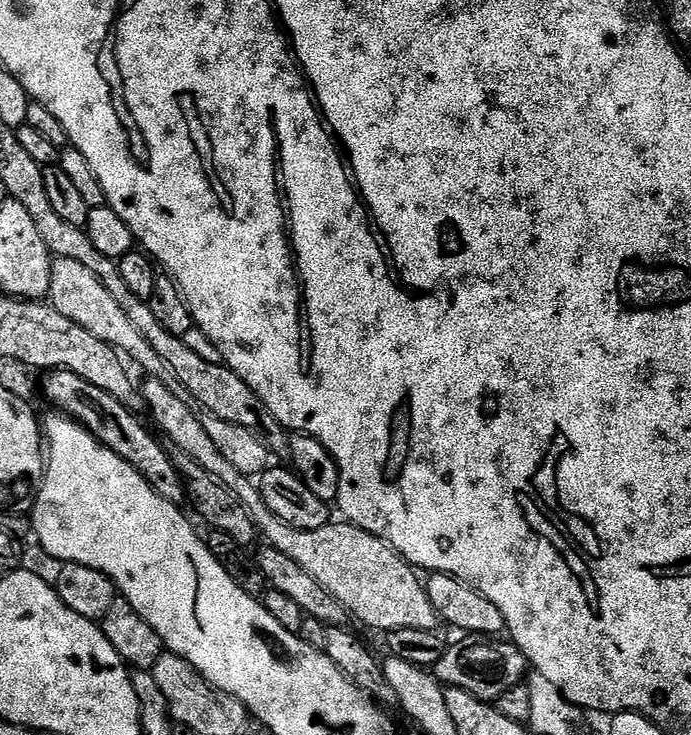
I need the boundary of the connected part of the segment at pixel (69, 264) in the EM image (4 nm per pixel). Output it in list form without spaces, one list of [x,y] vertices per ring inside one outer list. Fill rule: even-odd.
[[[61,256],[53,259],[47,299],[52,308],[58,310],[58,314],[70,318],[70,322],[78,322],[78,326],[82,326],[82,330],[90,330],[90,334],[94,334],[94,338],[102,338],[102,342],[119,350],[133,365],[135,365],[134,363],[141,364],[150,375],[157,376],[161,380],[143,381],[142,384],[147,411],[149,413],[152,411],[153,421],[151,420],[151,423],[157,429],[160,427],[176,443],[175,447],[179,451],[194,458],[194,462],[198,462],[209,474],[228,487],[244,503],[248,513],[257,517],[260,505],[263,505],[264,502],[262,494],[259,487],[253,481],[251,484],[236,468],[263,470],[269,467],[269,450],[259,435],[253,429],[243,428],[234,422],[226,422],[222,418],[218,418],[218,414],[201,411],[199,420],[188,409],[197,407],[194,394],[190,394],[190,390],[186,390],[182,386],[182,382],[178,382],[178,378],[172,373],[170,366],[166,366],[166,362],[162,362],[162,358],[158,358],[154,346],[150,346],[150,342],[146,342],[146,338],[142,338],[142,334],[138,334],[134,322],[130,322],[130,318],[126,318],[126,310],[122,310],[122,306],[118,306],[118,302],[114,302],[114,294],[110,294],[110,290],[106,290],[106,286],[102,286],[100,279],[90,270],[86,270],[86,266],[82,266],[82,262],[74,262],[74,258],[62,258]],[[220,452],[228,452],[229,461]]]

